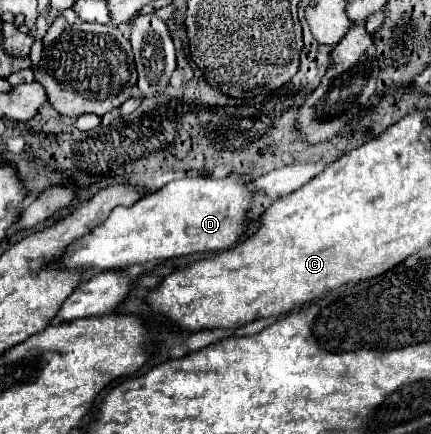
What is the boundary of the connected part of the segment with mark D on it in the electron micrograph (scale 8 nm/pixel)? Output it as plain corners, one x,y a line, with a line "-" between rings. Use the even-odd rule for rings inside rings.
195,176
195,178
181,178
173,180
167,186
159,188
157,192
145,194
133,206
117,206
109,218
99,224
93,232
77,238
65,252
63,264
67,268
95,268
95,272
103,270
117,270
127,268
133,264
145,264
149,260
163,260
163,258
179,258
189,256
195,252
221,252
231,248
241,234
247,230
245,216
251,210
251,192
247,190
247,182
241,176
229,178
211,178
211,176

